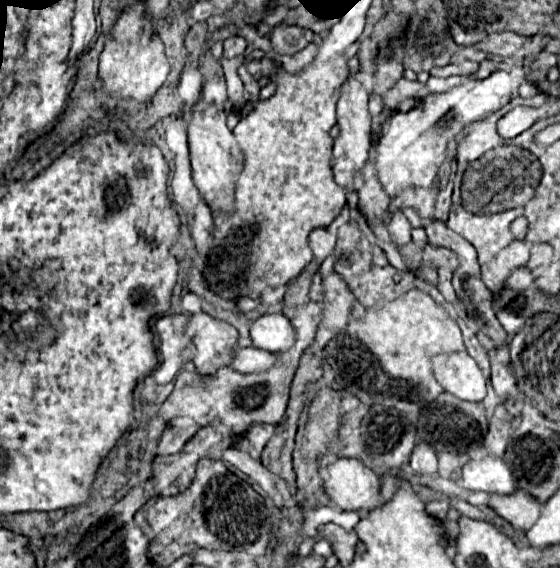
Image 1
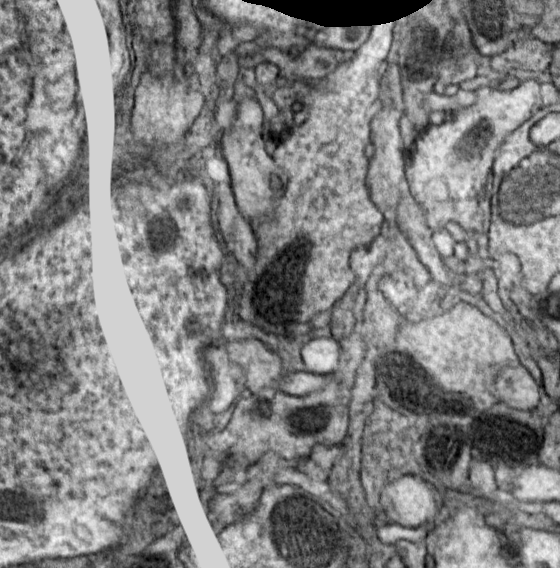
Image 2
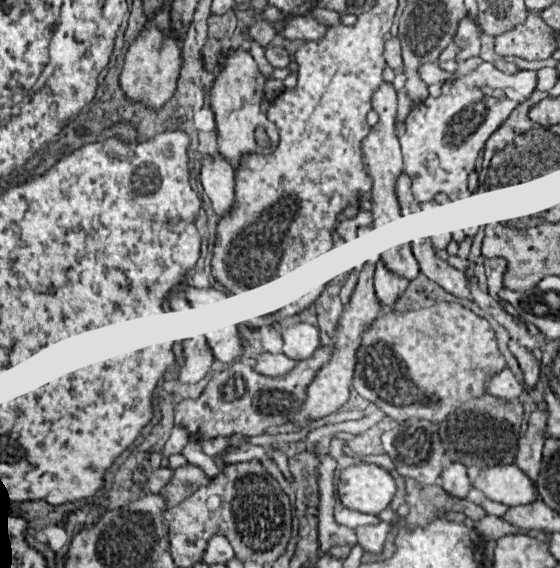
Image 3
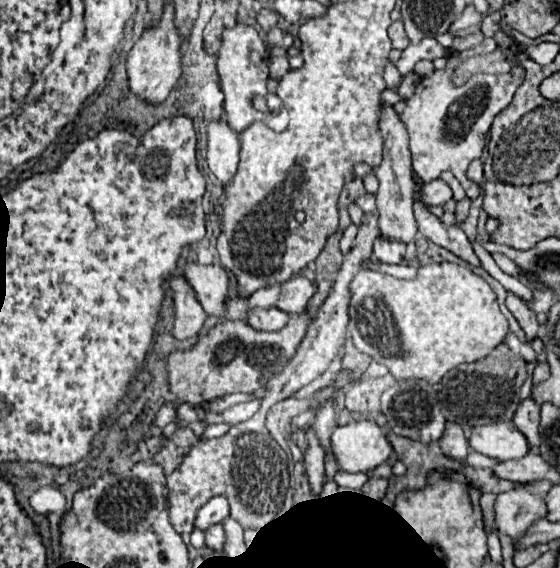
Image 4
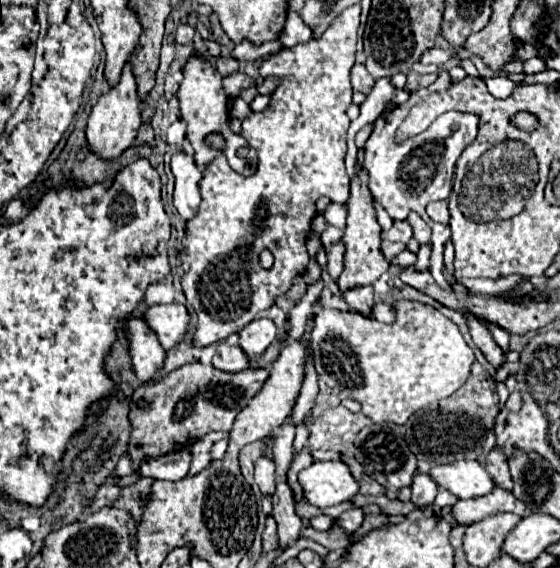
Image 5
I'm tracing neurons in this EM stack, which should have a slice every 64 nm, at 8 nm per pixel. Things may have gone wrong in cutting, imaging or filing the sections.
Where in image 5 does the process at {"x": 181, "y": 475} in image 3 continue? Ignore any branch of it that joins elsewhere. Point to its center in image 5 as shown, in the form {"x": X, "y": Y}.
{"x": 134, "y": 498}

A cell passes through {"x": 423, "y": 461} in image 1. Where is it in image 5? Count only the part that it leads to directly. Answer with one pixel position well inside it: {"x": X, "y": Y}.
{"x": 425, "y": 489}

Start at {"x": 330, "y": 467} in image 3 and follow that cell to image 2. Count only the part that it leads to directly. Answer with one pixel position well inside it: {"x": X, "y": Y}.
{"x": 381, "y": 554}

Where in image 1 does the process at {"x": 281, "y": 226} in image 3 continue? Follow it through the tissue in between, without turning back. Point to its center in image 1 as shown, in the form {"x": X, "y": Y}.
{"x": 287, "y": 190}

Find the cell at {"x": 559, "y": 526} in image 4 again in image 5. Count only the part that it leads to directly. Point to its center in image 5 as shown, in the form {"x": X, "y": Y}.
{"x": 507, "y": 567}

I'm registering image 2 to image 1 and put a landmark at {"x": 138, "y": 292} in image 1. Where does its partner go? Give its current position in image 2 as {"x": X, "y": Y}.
{"x": 192, "y": 322}

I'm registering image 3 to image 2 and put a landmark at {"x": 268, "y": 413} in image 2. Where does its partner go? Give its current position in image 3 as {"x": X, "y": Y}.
{"x": 242, "y": 390}

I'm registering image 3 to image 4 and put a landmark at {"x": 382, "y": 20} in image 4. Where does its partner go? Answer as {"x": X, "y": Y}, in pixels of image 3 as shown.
{"x": 376, "y": 44}

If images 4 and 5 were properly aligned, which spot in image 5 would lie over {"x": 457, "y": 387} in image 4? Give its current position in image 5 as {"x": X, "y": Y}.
{"x": 426, "y": 424}

